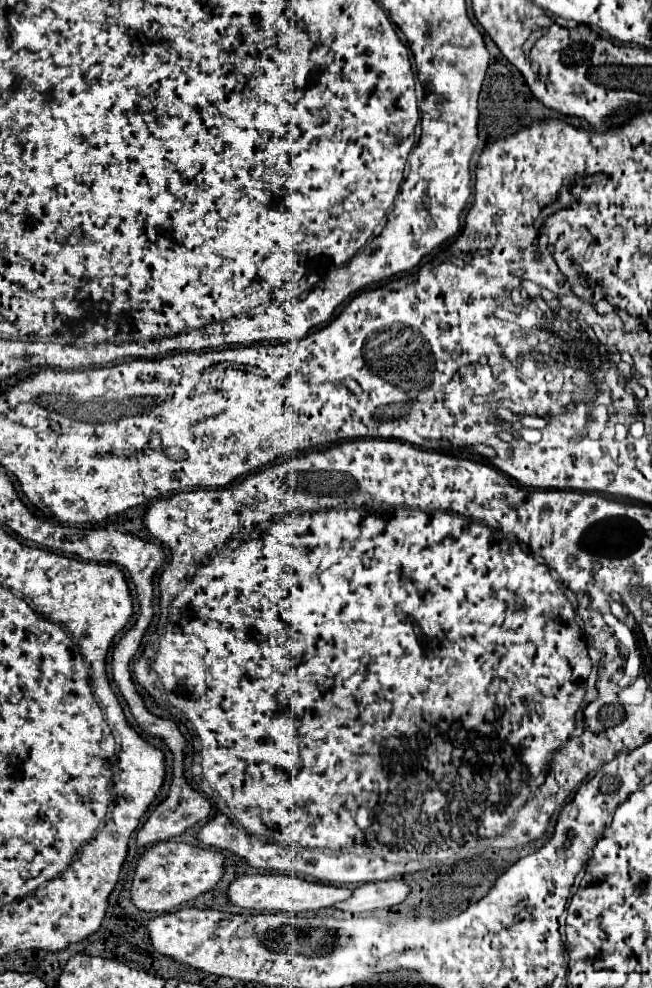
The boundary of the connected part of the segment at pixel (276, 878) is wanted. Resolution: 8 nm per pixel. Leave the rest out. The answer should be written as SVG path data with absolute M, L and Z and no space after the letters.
M266 873L266 875L242 875L234 879L228 887L228 899L232 905L242 909L254 909L254 911L280 911L280 913L302 913L302 911L318 911L324 907L332 907L338 901L344 901L352 895L348 887L340 885L324 885L324 883L312 883L304 881L292 875L278 875L278 873Z

